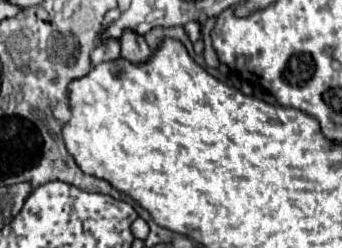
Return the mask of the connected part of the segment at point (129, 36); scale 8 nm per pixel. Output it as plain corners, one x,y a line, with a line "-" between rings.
125,30
125,34
121,34
121,56
131,62
145,62
151,56
151,48
141,34

